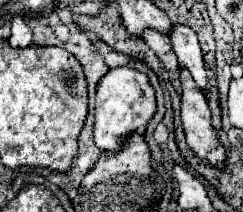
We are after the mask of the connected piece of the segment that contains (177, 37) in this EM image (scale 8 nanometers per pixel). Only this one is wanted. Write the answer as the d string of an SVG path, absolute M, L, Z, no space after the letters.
M176 25L174 27L174 35L170 35L172 45L174 45L174 53L178 57L178 63L182 69L188 69L196 81L196 85L206 91L208 79L206 79L206 69L204 69L204 59L200 53L200 45L198 45L198 37L196 33L186 27L186 25Z

